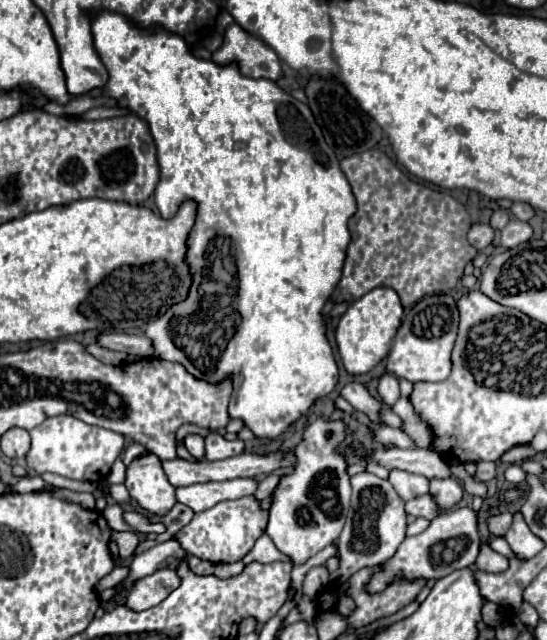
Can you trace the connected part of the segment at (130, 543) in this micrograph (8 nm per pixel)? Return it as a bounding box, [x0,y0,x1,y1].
[112,531,138,561]

